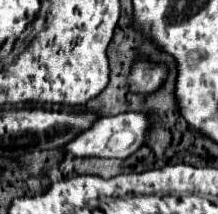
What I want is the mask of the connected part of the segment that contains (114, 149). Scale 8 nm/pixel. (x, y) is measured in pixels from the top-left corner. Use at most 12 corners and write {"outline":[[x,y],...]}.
{"outline":[[105,116],[65,146],[73,158],[127,158],[149,118]]}

